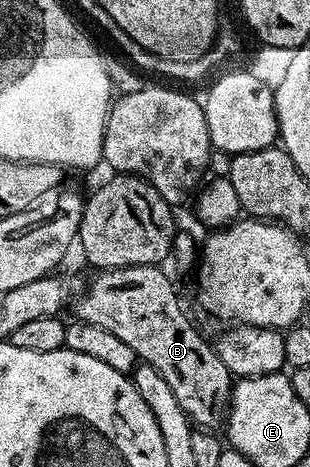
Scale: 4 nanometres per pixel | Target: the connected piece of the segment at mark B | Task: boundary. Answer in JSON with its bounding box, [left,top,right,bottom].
[73,264,232,430]

